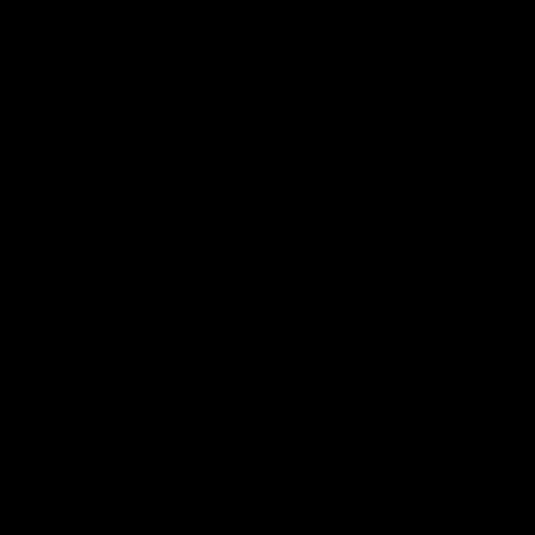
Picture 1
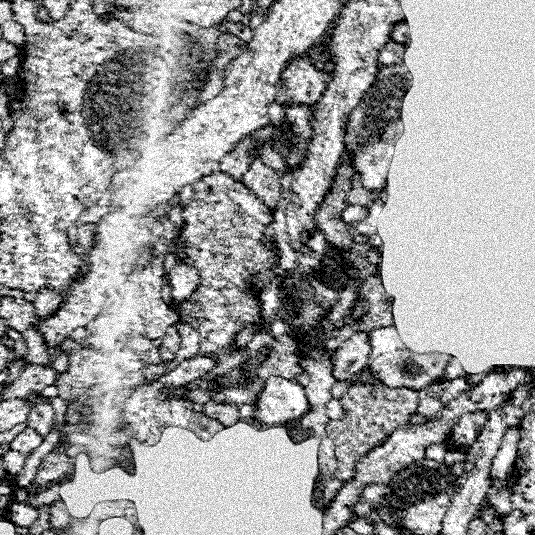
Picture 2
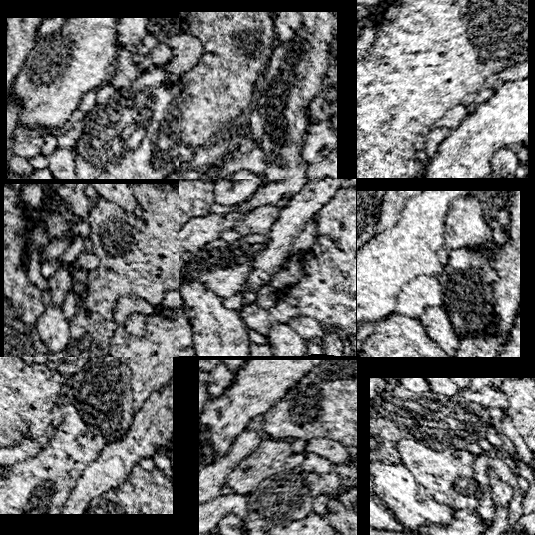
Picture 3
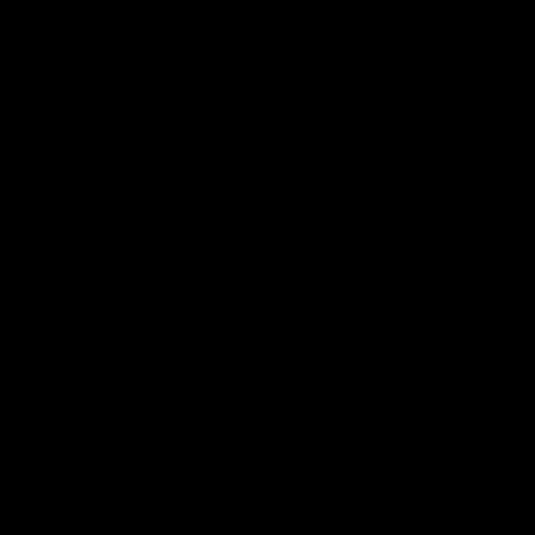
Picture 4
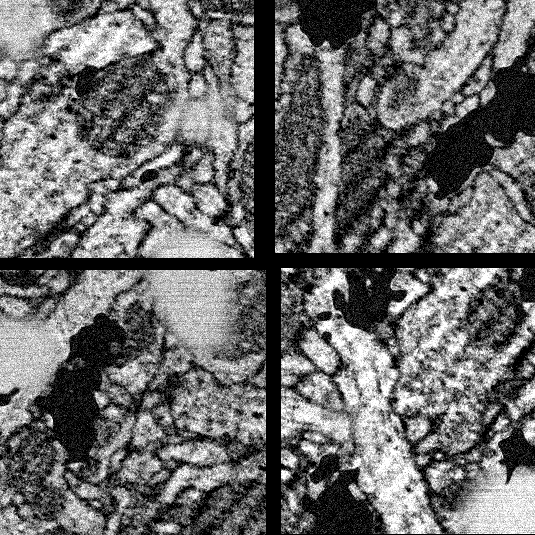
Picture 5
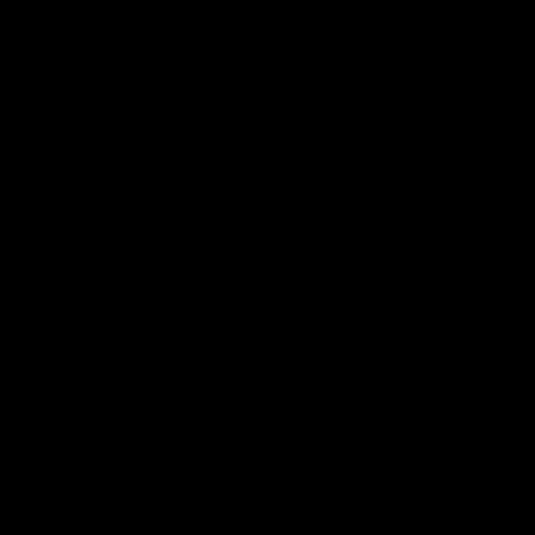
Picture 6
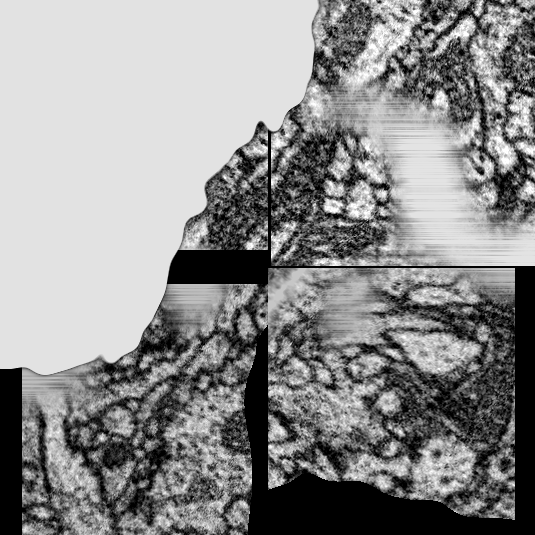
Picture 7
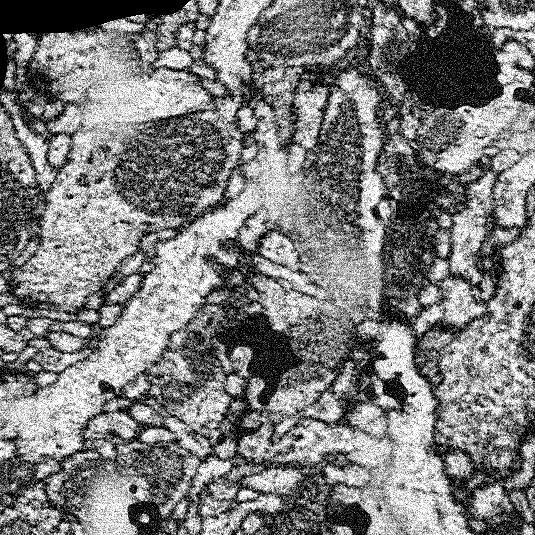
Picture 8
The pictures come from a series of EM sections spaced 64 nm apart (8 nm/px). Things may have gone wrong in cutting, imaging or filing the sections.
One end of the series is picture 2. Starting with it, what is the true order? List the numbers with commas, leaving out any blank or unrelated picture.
2, 3, 7, 8, 5

